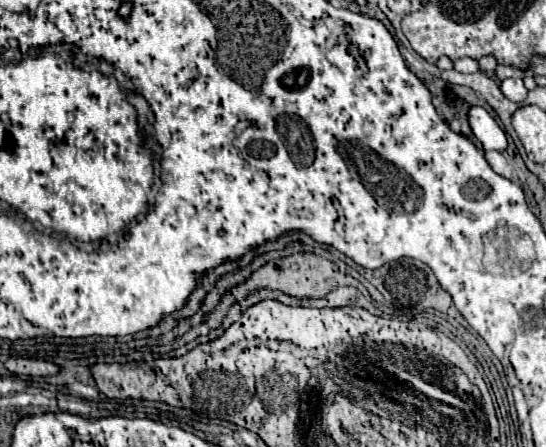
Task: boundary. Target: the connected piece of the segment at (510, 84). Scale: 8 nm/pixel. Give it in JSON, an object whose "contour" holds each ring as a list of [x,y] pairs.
{"contour":[[[504,79],[500,83],[500,91],[506,95],[506,99],[510,99],[514,103],[522,103],[526,99],[526,95],[528,95],[522,79]]]}

